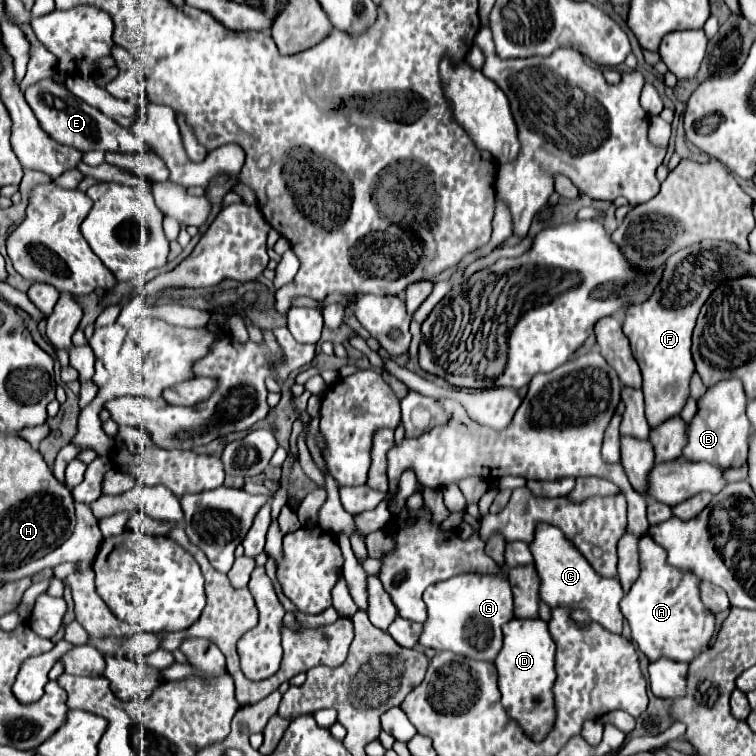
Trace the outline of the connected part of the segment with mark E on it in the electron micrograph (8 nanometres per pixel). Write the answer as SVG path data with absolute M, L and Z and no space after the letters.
M40 79L38 83L26 87L24 97L28 101L28 105L32 107L36 119L40 121L40 127L44 127L44 131L56 139L62 145L70 145L80 149L82 153L90 151L90 149L102 149L102 151L120 151L120 153L128 153L128 151L148 151L148 145L144 141L140 141L130 129L118 125L114 119L104 117L102 111L98 111L96 107L76 99L64 85L56 83L54 79Z

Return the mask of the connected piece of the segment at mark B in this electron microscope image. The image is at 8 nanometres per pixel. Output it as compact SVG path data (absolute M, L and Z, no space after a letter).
M740 379L720 381L706 391L698 403L698 413L688 427L688 445L684 447L684 459L706 461L722 469L740 467L748 457L748 437L752 435L752 425L746 415L746 393Z

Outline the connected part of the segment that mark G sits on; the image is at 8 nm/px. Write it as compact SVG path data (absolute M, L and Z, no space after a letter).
M460 573L452 579L430 585L424 591L428 619L420 645L436 651L452 651L476 661L494 661L502 649L502 625L514 617L514 601L508 579L498 575Z

